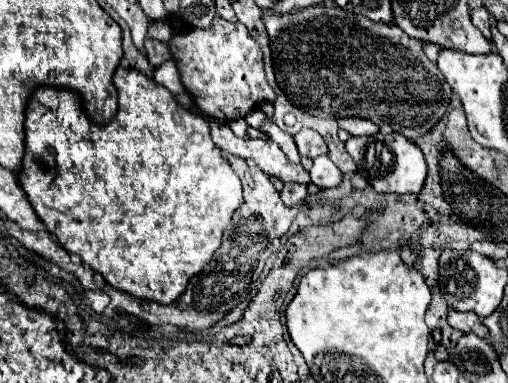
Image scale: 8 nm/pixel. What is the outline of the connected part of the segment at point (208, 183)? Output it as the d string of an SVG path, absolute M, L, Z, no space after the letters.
M121 65L117 67L113 82L118 91L117 116L111 120L111 124L105 124L105 126L89 122L81 108L81 100L77 98L77 94L73 94L69 90L55 90L55 88L43 86L31 96L31 104L27 106L27 120L25 120L25 136L27 136L25 144L27 146L25 146L23 170L19 174L19 184L25 190L27 200L31 202L31 206L37 212L37 216L41 218L41 222L47 226L47 230L53 236L57 236L61 246L67 252L77 254L81 258L81 262L87 264L91 270L99 272L107 280L107 284L111 284L113 288L117 288L133 298L139 298L139 300L173 304L185 292L191 276L195 276L195 272L201 272L203 264L207 264L207 260L211 260L215 248L219 248L221 236L225 232L225 224L231 222L233 212L243 204L241 180L231 170L229 162L221 158L221 150L215 148L211 134L209 134L209 122L205 118L181 108L179 104L175 104L175 98L171 96L171 92L167 92L167 88L155 84L151 78L143 76L137 70L124 68Z

